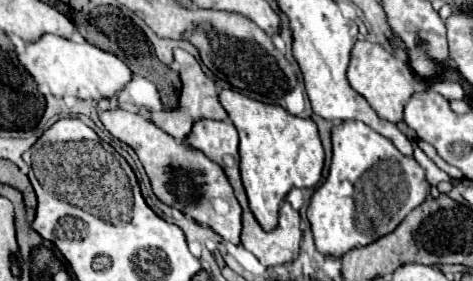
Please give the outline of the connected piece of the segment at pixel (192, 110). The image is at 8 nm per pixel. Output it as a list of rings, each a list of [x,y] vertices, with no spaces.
[[[175,48],[175,62],[181,66],[179,76],[181,76],[181,92],[179,92],[179,104],[173,110],[163,110],[163,112],[151,112],[149,120],[159,126],[161,130],[165,130],[169,136],[173,136],[175,140],[185,140],[185,136],[191,130],[191,124],[199,118],[213,118],[213,120],[227,120],[227,112],[223,110],[223,106],[219,104],[217,98],[217,90],[211,78],[207,78],[207,74],[201,70],[199,62],[185,50]]]

